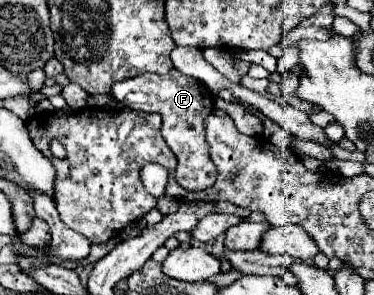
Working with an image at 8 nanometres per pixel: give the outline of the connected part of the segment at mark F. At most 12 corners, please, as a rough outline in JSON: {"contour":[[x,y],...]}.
{"contour":[[177,69],[117,81],[129,109],[163,115],[177,181],[215,183],[205,117],[215,101]]}

